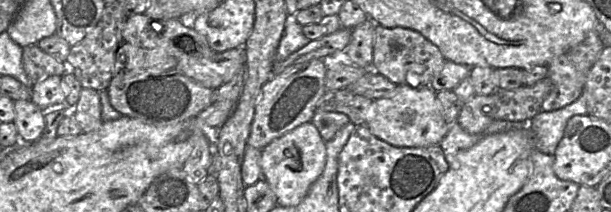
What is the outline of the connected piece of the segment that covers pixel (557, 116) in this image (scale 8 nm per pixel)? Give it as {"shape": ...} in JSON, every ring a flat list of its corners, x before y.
{"shape":[[583,95,563,108,536,114,529,121,535,149,547,155,554,155,563,137,567,121,575,115,586,114,586,99]]}

